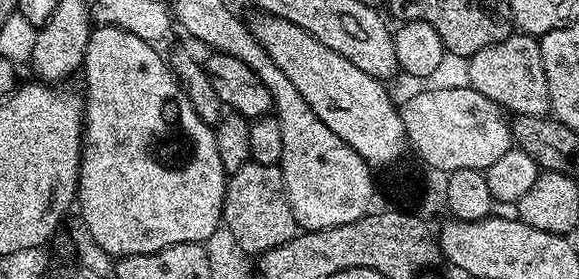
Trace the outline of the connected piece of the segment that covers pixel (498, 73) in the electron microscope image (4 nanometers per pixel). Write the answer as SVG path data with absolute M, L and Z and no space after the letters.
M517 32L502 39L502 43L494 43L482 47L474 56L467 58L467 84L486 99L490 99L509 114L545 116L549 112L548 84L546 71L542 67L540 42L535 36Z

